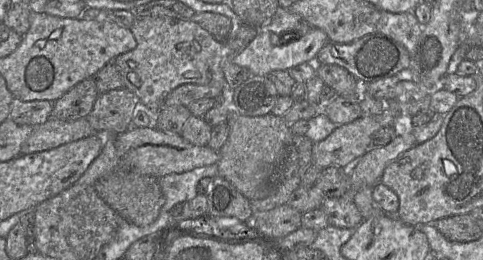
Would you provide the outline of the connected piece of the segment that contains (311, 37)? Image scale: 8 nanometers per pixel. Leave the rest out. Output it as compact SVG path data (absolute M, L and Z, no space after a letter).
M312 27L302 36L286 35L286 33L278 35L269 30L259 30L248 46L234 56L234 62L241 67L247 68L252 75L267 76L270 72L276 70L290 71L290 69L302 63L316 64L318 52L329 42L327 34L315 27Z

